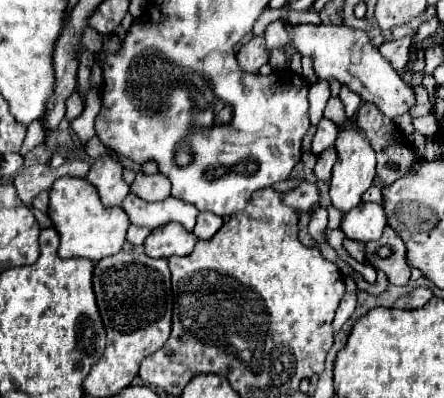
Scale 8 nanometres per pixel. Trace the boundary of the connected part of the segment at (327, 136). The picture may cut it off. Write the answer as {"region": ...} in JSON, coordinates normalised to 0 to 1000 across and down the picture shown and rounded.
{"region":[[[723,299],[723,309],[714,314],[714,334],[705,344],[700,379],[723,384],[736,369],[750,369],[759,354],[759,339],[764,339],[764,319],[745,299]]]}

